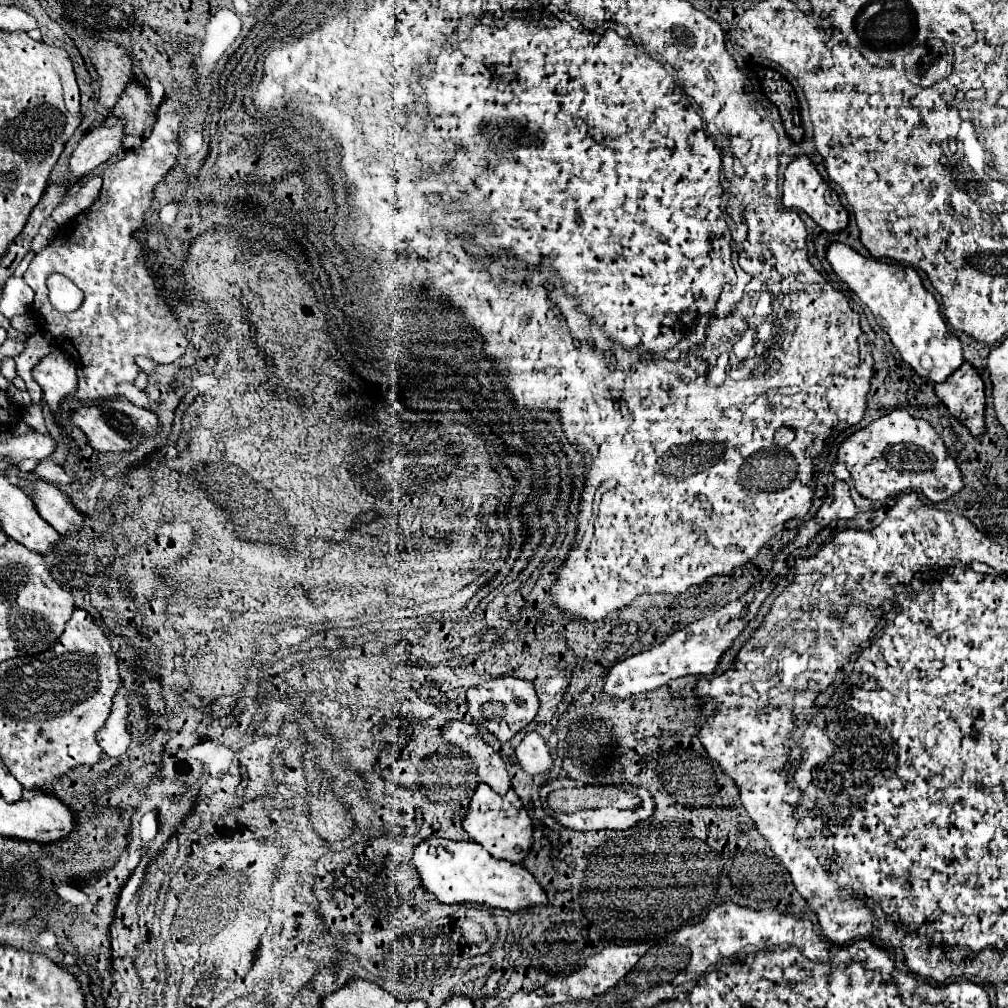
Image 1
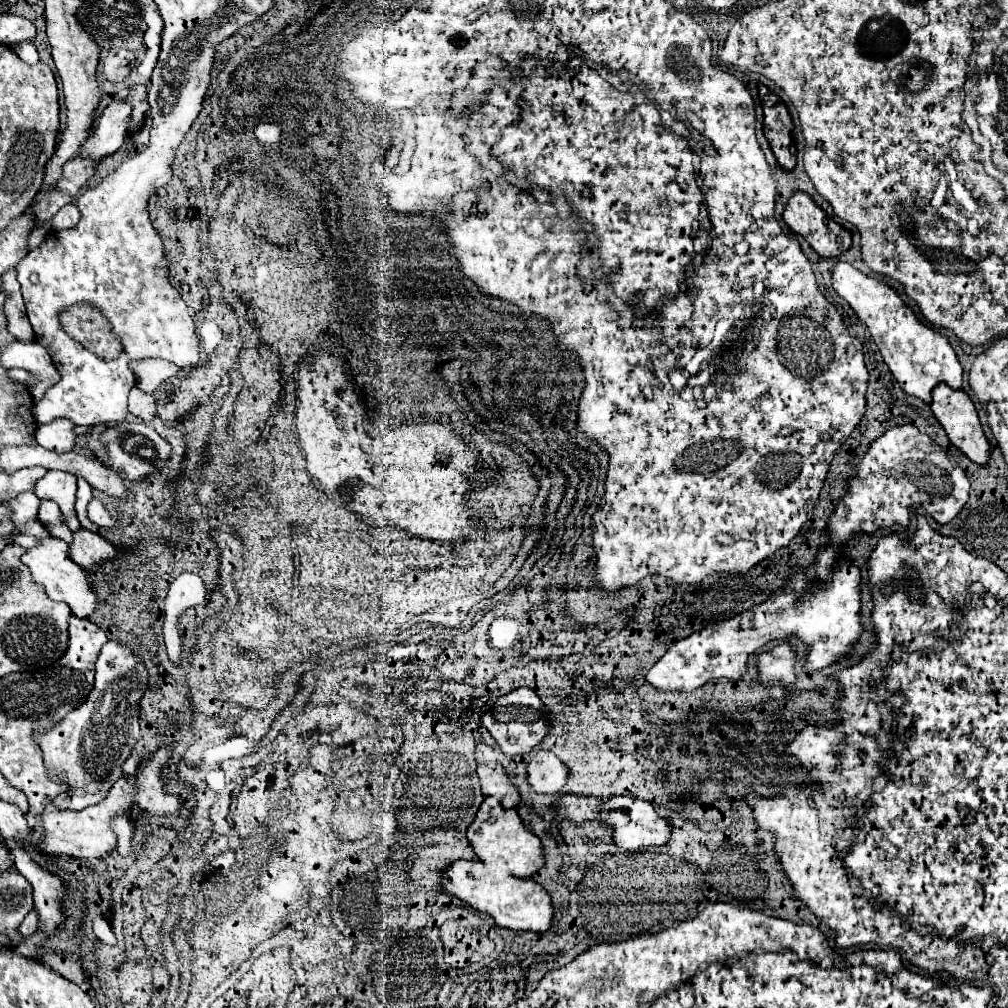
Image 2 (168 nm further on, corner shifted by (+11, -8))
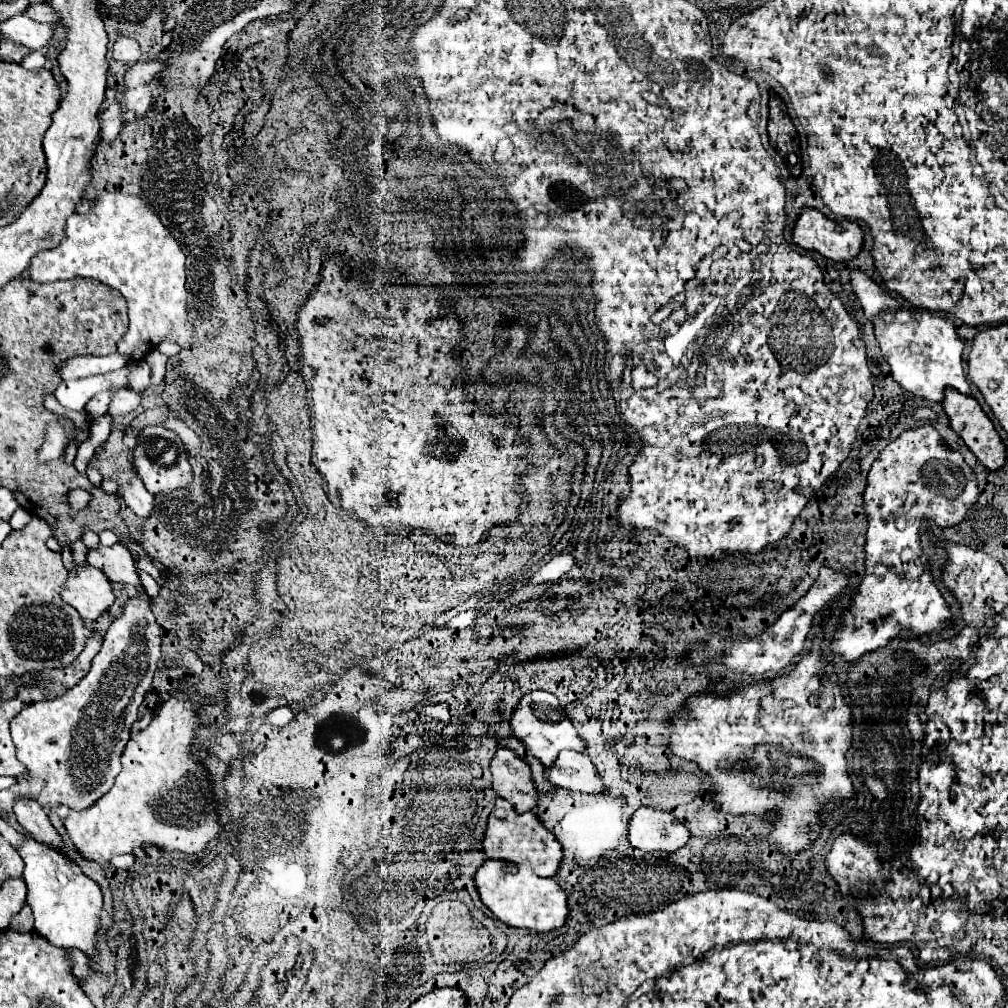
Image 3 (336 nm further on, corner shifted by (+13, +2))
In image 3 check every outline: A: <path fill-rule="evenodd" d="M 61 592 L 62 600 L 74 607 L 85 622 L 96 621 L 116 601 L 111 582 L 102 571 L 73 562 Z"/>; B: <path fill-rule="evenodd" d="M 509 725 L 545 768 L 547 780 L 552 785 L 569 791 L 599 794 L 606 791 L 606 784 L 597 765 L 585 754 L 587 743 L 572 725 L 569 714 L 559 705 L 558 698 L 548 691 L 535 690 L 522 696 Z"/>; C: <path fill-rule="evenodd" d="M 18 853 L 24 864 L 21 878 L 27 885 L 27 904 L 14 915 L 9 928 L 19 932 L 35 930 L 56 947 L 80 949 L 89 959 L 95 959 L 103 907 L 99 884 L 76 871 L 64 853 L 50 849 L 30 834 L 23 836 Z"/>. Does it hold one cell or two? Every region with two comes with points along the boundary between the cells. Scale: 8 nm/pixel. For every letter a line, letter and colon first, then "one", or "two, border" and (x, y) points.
A: one
B: two, border (584, 753), (563, 749), (557, 755), (554, 763), (545, 768)
C: two, border (27, 903), (34, 920), (33, 929)

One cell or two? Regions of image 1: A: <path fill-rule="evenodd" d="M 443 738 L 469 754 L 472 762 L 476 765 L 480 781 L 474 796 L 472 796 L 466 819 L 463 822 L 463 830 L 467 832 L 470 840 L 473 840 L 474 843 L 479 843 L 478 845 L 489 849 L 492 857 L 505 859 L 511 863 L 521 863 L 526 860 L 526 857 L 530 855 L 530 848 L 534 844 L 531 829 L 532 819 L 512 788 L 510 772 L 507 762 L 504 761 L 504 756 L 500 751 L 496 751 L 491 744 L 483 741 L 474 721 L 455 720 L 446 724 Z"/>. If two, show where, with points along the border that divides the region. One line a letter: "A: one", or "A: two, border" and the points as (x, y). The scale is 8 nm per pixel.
A: two, border (480, 783), (485, 782), (500, 794), (504, 794), (511, 788)

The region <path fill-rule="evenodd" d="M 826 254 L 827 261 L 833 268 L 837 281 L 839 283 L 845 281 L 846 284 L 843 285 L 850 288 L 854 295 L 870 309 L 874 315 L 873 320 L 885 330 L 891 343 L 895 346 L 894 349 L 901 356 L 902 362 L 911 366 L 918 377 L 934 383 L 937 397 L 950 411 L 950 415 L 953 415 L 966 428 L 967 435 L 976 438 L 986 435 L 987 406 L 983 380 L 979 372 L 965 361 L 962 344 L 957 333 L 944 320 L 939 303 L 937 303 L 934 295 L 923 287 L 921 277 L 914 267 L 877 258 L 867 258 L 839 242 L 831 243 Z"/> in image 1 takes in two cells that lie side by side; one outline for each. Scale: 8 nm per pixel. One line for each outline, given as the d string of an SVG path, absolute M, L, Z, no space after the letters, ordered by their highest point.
M839 242L831 243L826 254L837 281L845 281L843 285L850 288L870 309L873 320L885 330L902 362L911 366L918 377L934 384L943 383L965 362L957 333L944 320L939 303L923 287L914 267L867 258Z
M963 362L947 380L934 384L934 390L950 415L966 428L967 435L986 435L984 383L971 364Z

